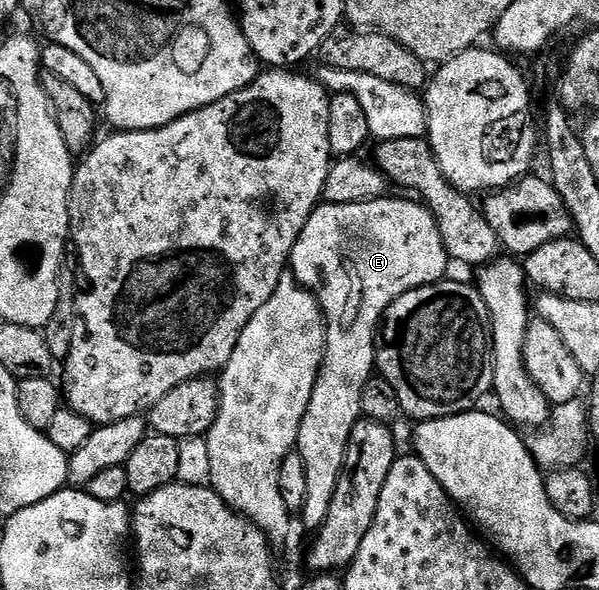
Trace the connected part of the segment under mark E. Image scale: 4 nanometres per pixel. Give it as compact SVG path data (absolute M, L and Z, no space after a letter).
M387 196L377 198L371 202L364 204L319 204L312 212L312 216L308 216L308 224L304 224L304 228L300 232L300 236L296 240L296 244L290 253L288 263L289 269L292 271L292 277L296 279L303 288L309 290L313 294L316 301L320 304L322 314L326 317L326 351L324 352L324 360L322 367L318 373L318 379L314 385L312 392L312 400L308 400L308 408L304 412L304 420L300 424L300 432L298 433L298 444L296 452L304 460L304 473L308 480L308 493L304 496L304 508L300 515L300 521L310 529L310 532L317 532L324 524L324 520L328 516L328 507L332 504L332 496L336 496L336 484L340 480L340 472L344 464L344 452L348 448L348 436L352 436L352 428L362 418L362 409L360 408L360 392L364 392L364 384L368 384L368 380L375 377L376 363L374 361L374 336L378 333L378 327L382 321L382 316L386 309L391 306L400 295L406 294L409 290L415 290L421 286L431 286L433 282L441 282L447 277L446 269L452 266L452 259L446 254L444 242L440 238L440 230L437 228L437 222L430 214L430 211L423 205L421 201L409 202L406 198L393 198Z

